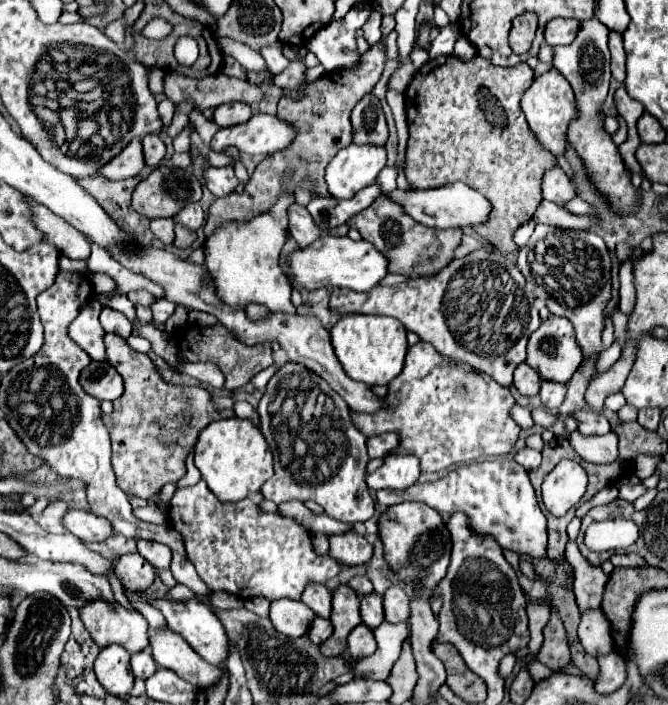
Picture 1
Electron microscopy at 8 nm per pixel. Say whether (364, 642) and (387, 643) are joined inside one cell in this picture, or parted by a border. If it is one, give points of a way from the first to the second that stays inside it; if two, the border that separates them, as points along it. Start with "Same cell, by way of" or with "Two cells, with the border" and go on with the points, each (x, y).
Two cells, with the border (354, 661), (364, 659), (364, 657), (372, 656), (376, 652), (377, 641), (373, 630)

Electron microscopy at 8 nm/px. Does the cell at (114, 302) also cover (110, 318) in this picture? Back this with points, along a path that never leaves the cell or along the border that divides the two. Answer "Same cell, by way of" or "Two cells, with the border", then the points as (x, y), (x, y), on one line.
Two cells, with the border (103, 308), (110, 307), (111, 309), (116, 309), (117, 311), (124, 313), (124, 315), (126, 315), (129, 321), (133, 324)

